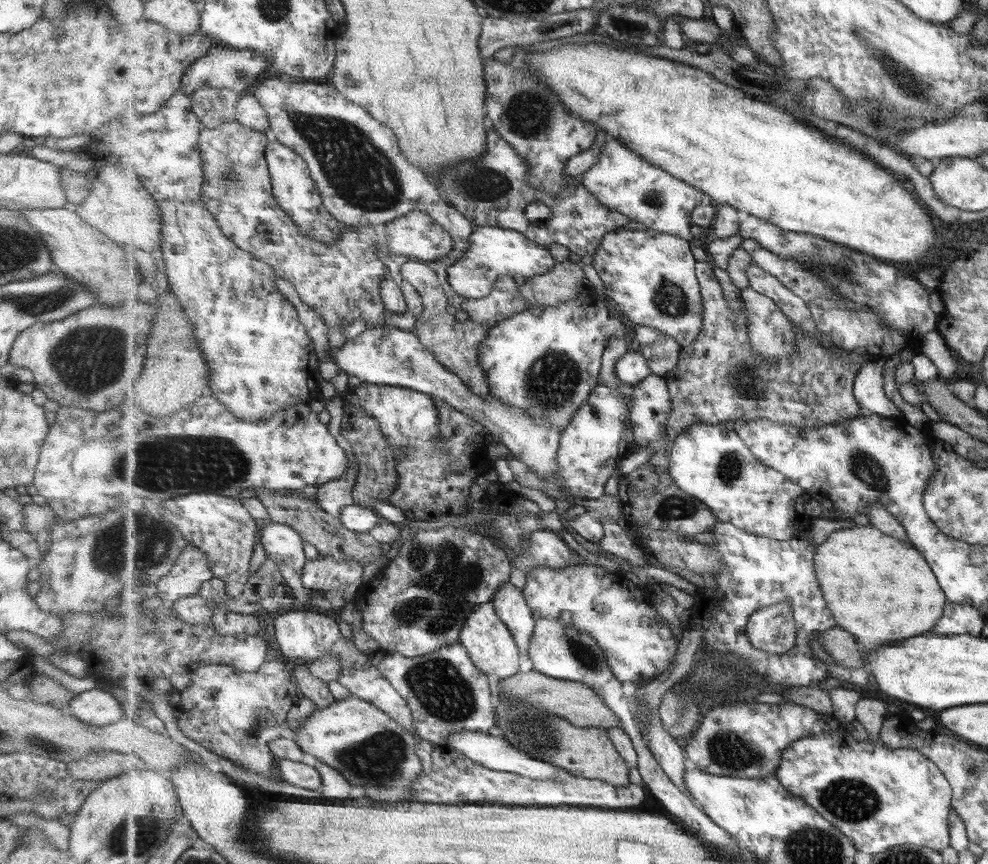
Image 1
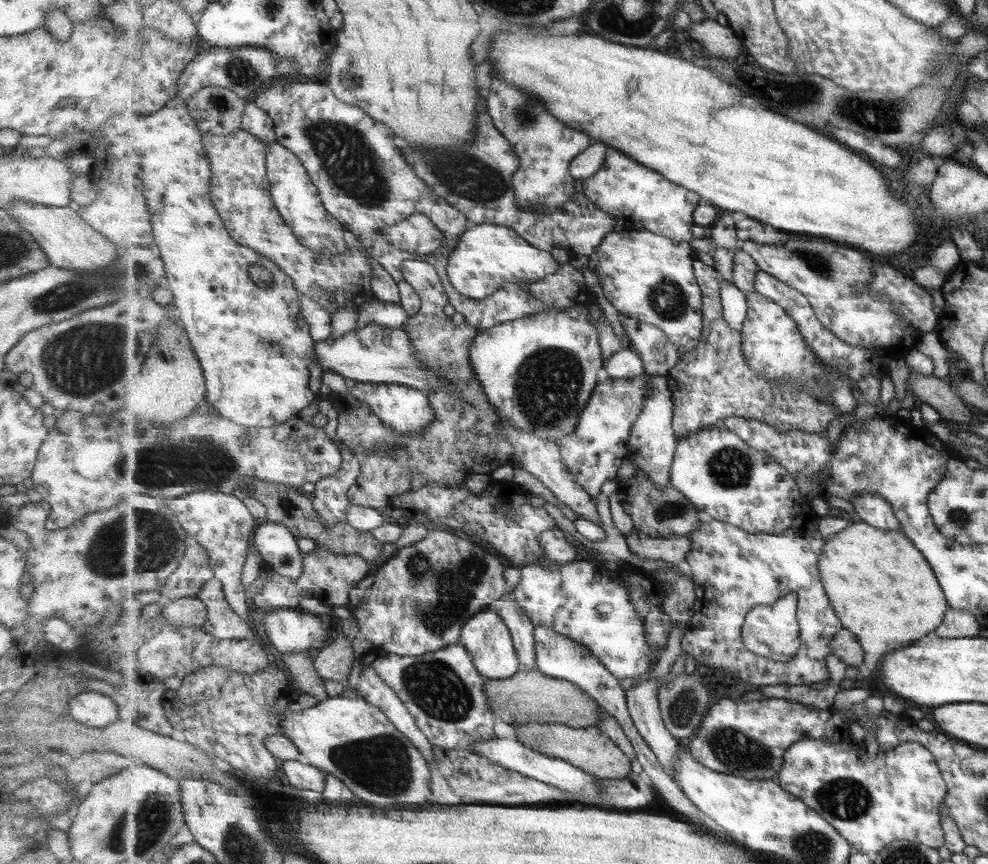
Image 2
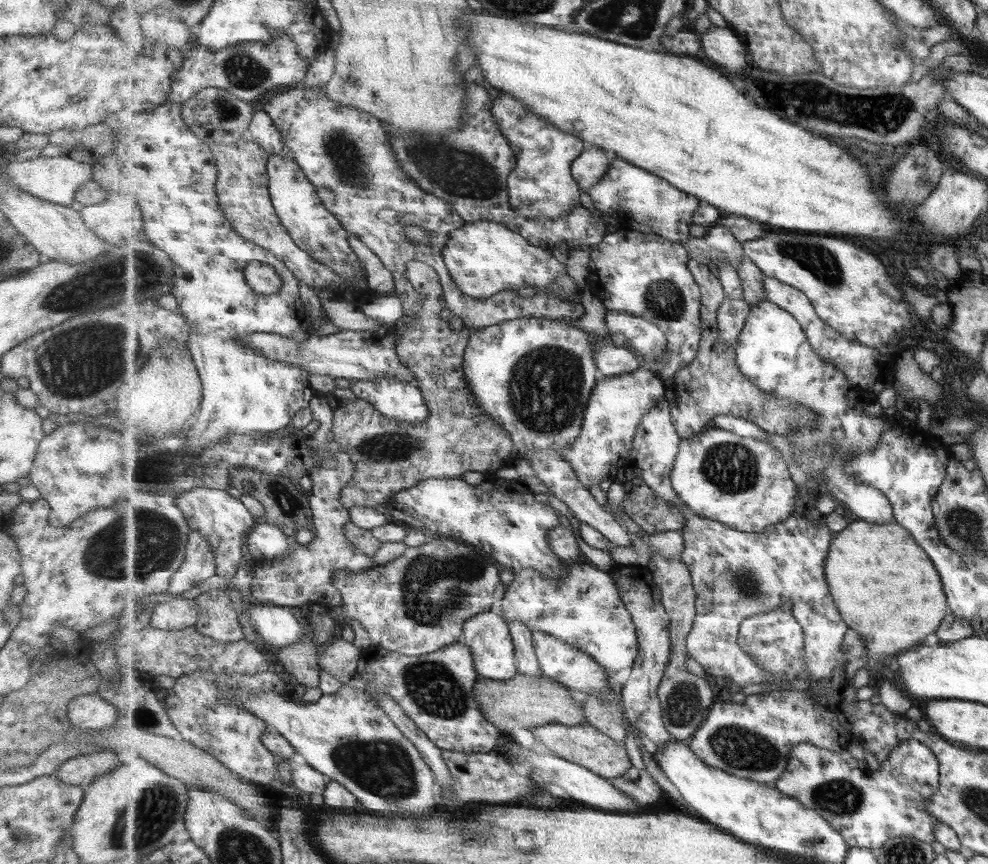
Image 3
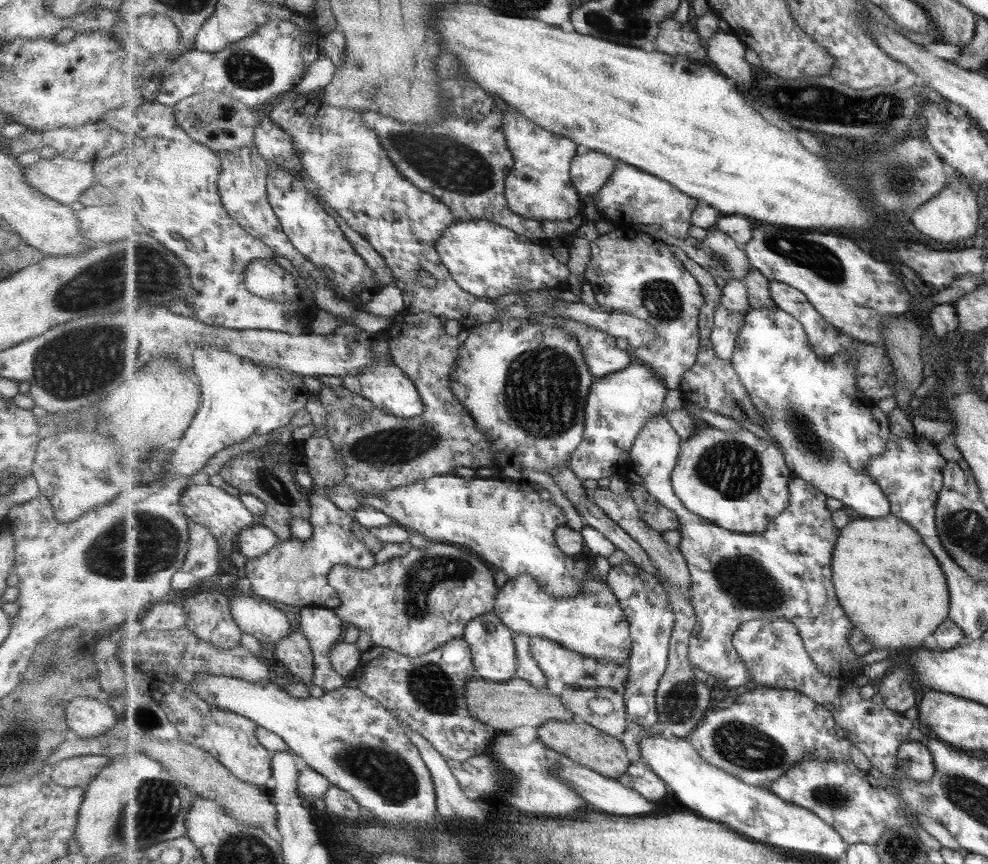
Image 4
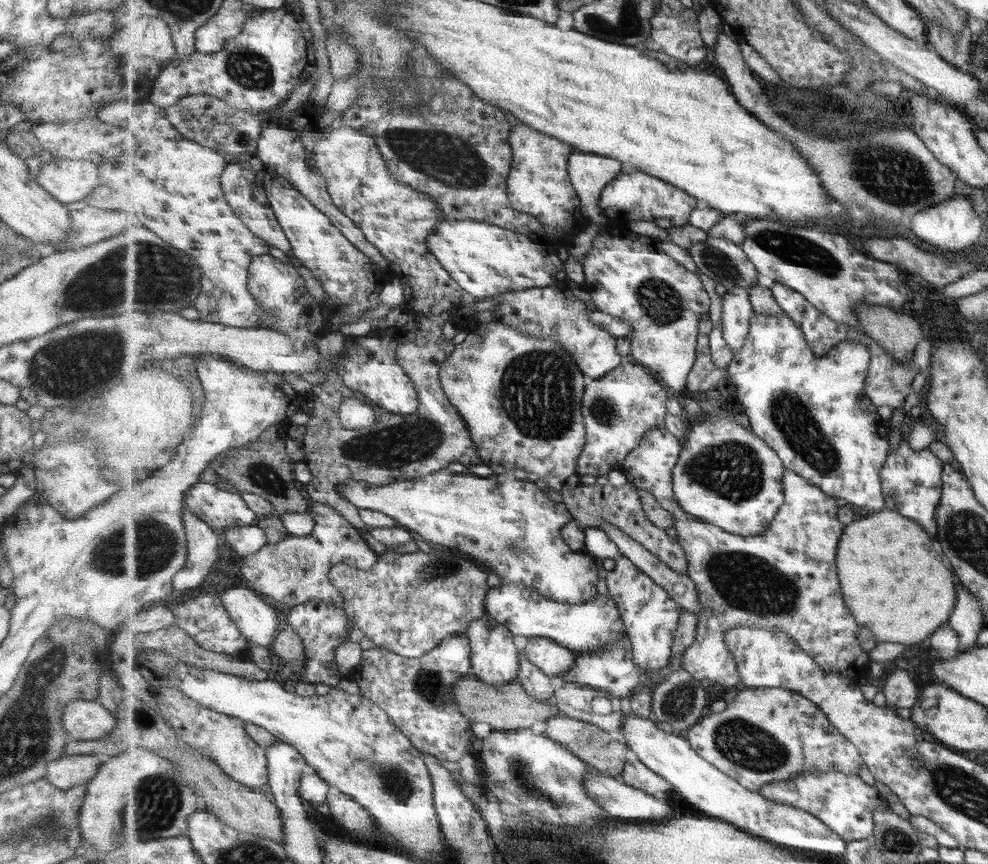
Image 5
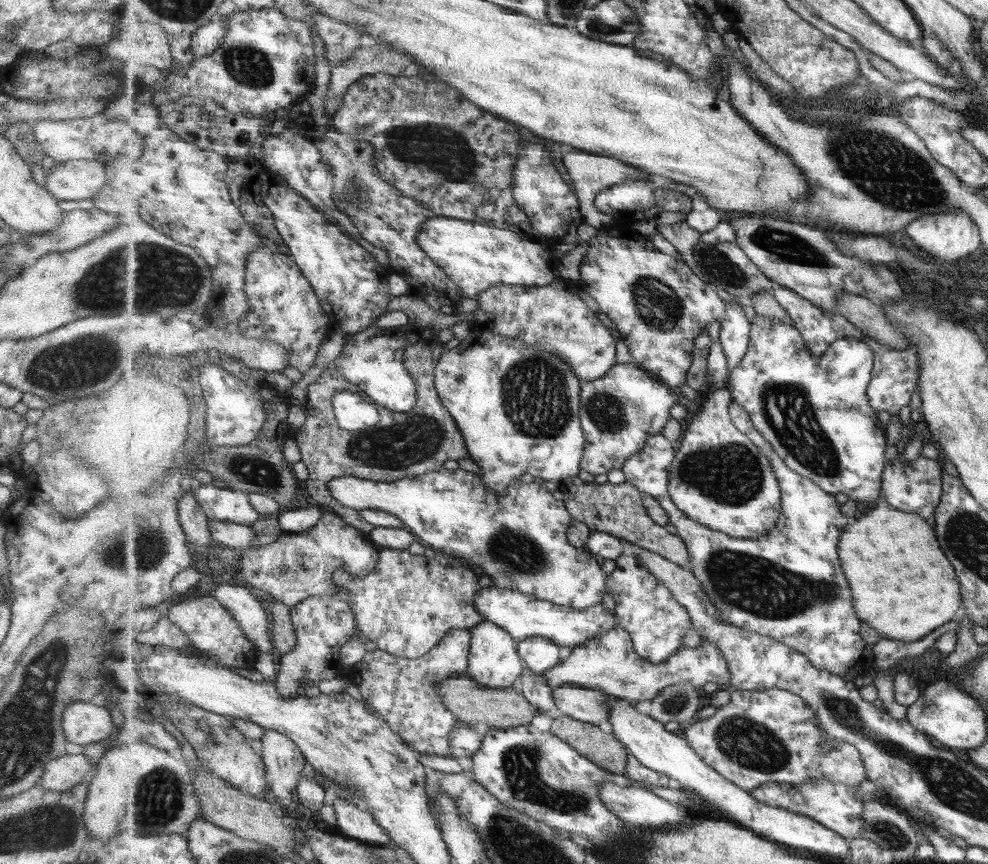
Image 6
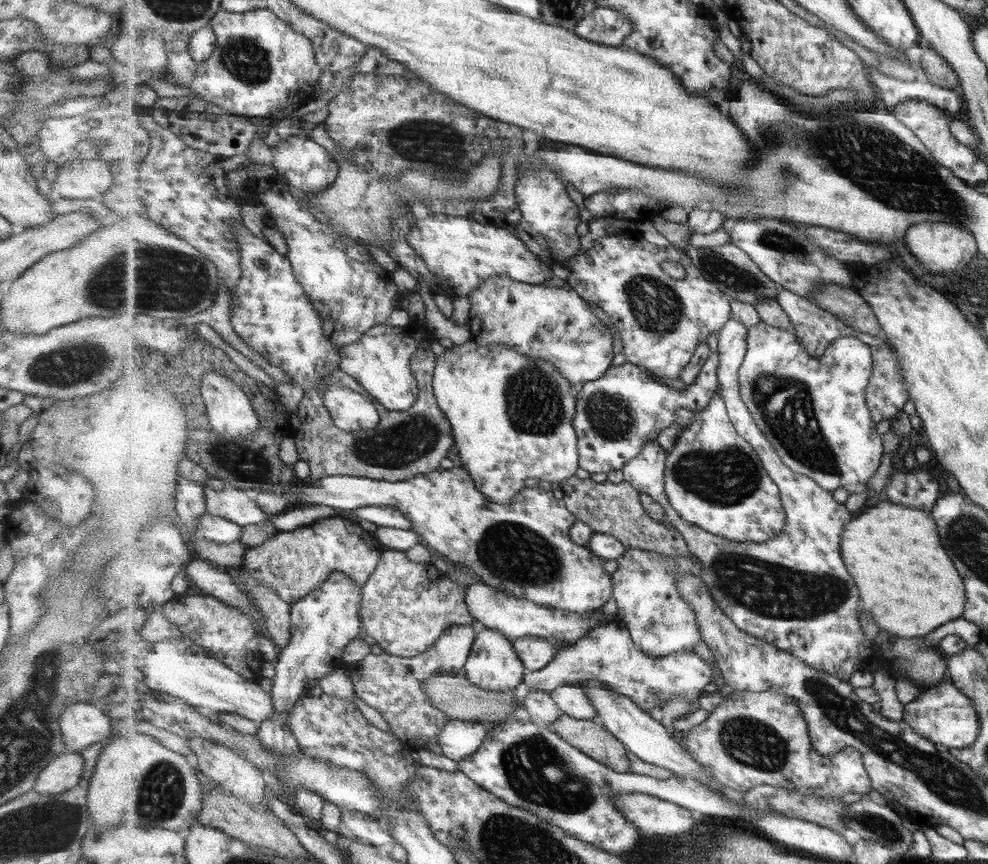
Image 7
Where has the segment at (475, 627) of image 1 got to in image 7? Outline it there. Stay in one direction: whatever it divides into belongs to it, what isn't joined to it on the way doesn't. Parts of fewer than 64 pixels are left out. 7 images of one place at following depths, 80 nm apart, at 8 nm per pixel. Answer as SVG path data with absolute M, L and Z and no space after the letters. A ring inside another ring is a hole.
M485 627L476 636L474 650L466 662L463 675L483 690L505 692L516 689L524 681L526 673L526 665L519 658L512 640L498 630Z

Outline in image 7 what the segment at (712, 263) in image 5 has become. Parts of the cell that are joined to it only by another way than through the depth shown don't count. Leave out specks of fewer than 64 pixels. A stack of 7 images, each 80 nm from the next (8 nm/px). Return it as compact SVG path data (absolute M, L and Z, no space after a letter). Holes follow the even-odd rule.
M733 244L719 247L689 247L687 255L695 267L701 270L701 275L713 281L713 284L716 284L719 290L725 292L731 299L755 306L765 299L777 300L777 294L781 288L779 284L766 276L749 254L741 248Z

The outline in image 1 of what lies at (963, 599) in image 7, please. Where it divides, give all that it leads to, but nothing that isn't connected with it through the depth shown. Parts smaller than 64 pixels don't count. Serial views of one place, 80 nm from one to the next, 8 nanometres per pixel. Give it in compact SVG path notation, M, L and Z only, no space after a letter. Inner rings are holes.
M871 524L855 525L831 534L825 544L818 546L818 552L816 572L827 602L831 604L831 612L835 612L839 627L857 636L865 653L933 631L946 612L946 592L923 554L909 542L887 536Z

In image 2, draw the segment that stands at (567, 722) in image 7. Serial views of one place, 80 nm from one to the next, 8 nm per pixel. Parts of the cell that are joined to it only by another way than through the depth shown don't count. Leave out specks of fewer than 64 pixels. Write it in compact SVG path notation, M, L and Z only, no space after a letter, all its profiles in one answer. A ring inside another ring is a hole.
M539 722L517 723L511 726L515 730L517 740L531 746L535 752L570 762L599 780L625 780L632 774L630 757L599 727L571 728L565 724Z

